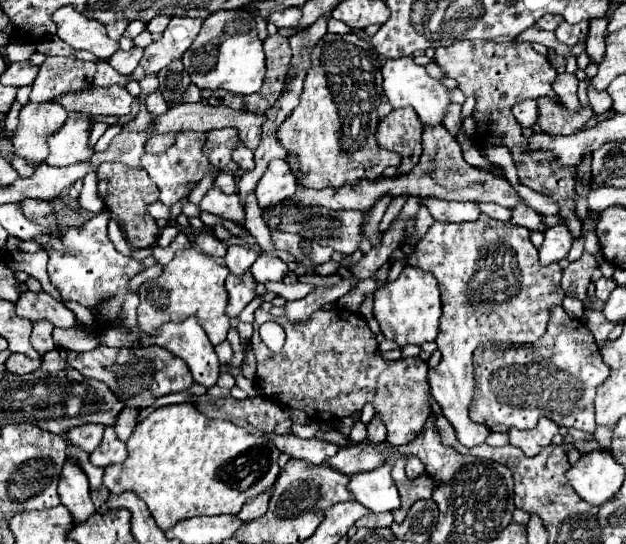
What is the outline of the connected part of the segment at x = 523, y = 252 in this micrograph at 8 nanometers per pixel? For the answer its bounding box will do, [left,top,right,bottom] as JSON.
[408,216,564,448]

